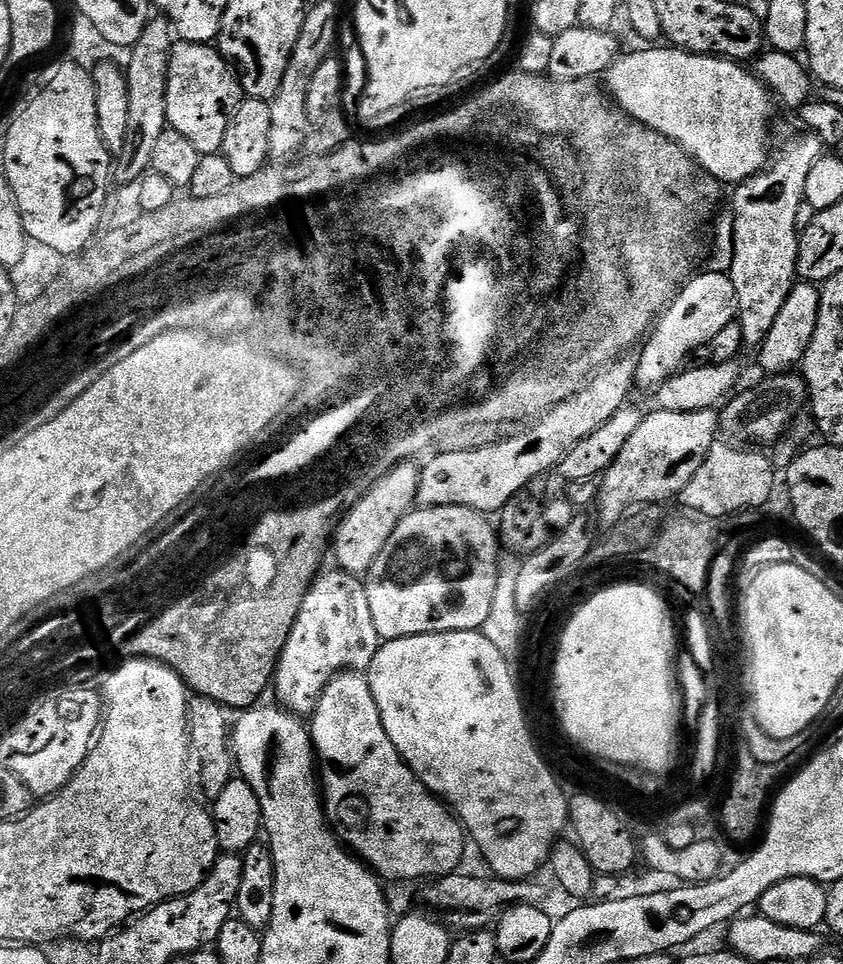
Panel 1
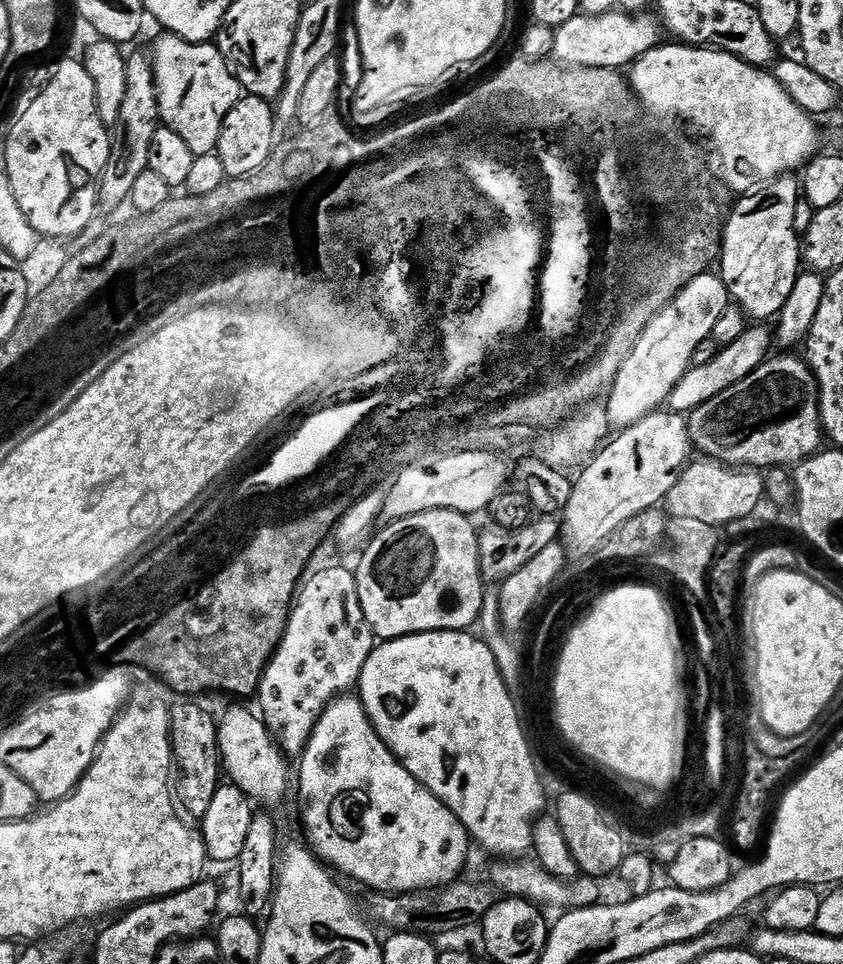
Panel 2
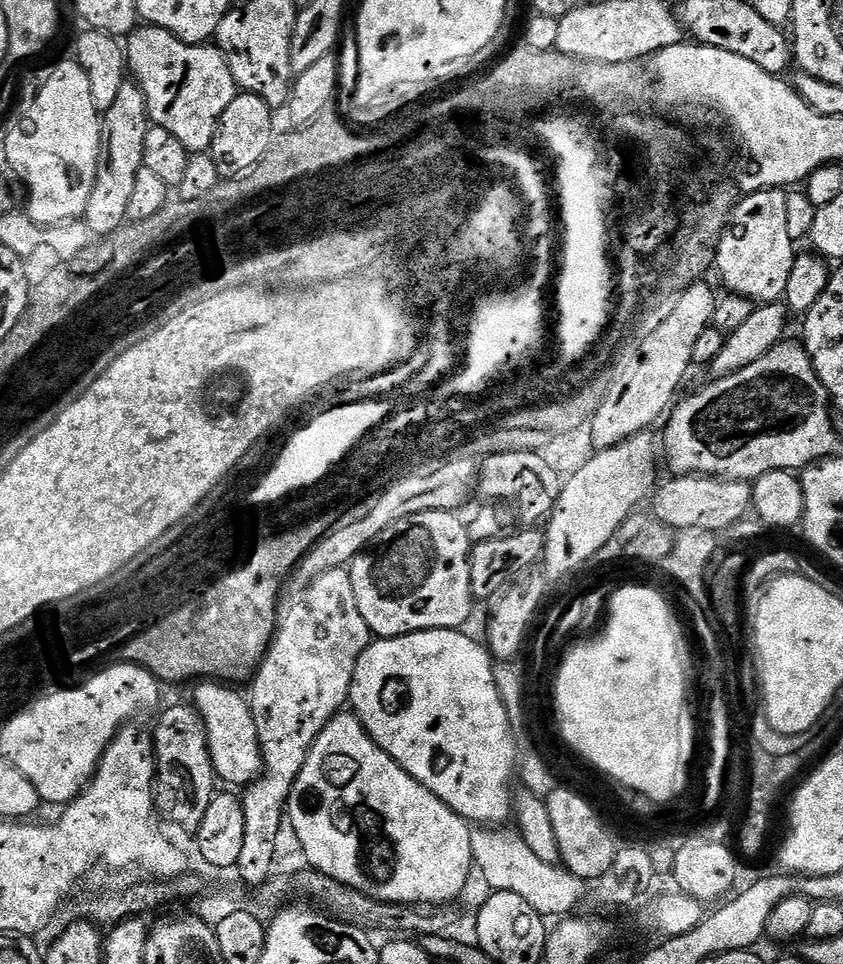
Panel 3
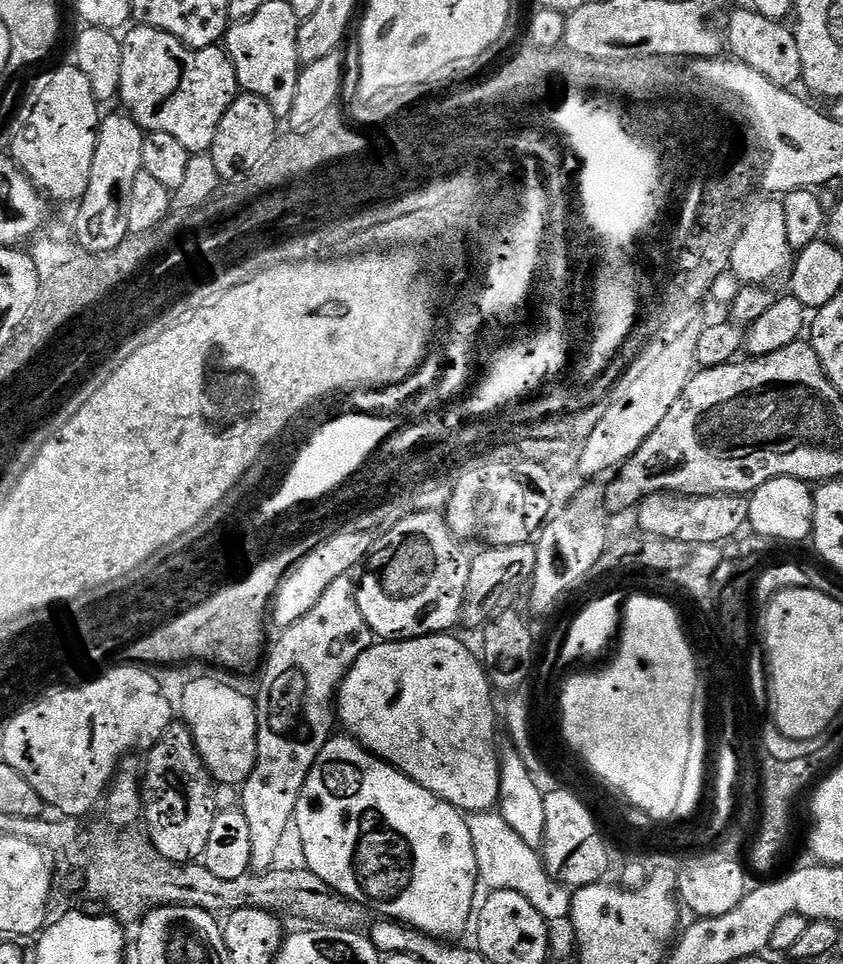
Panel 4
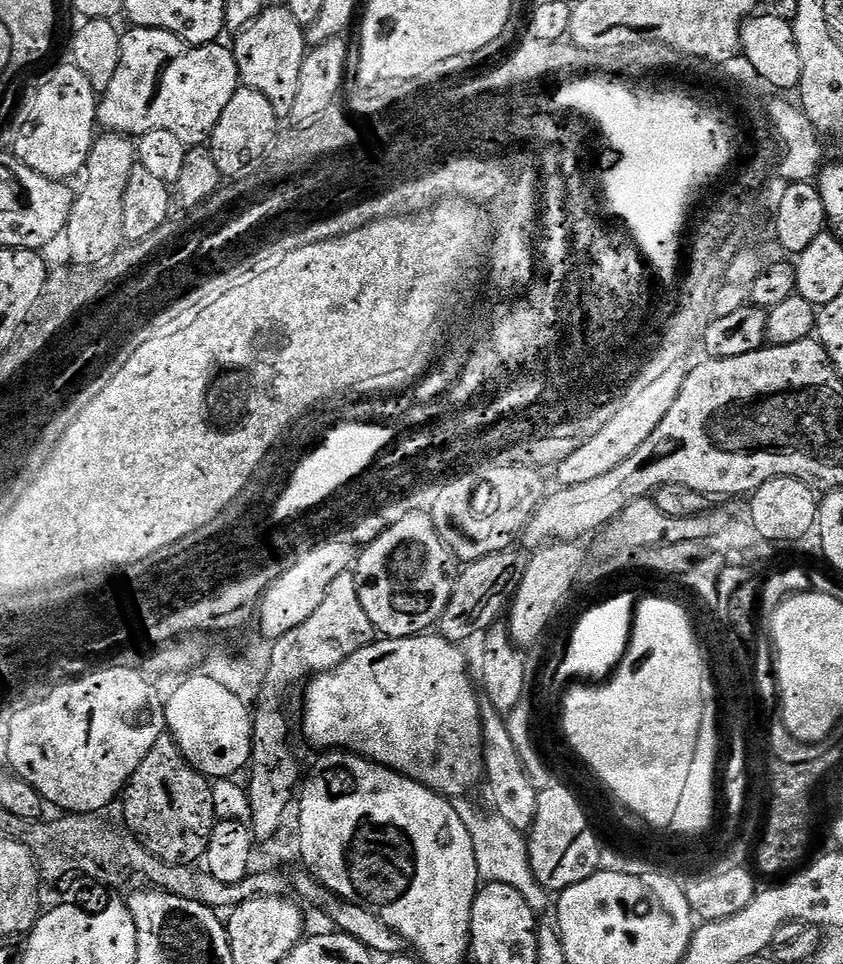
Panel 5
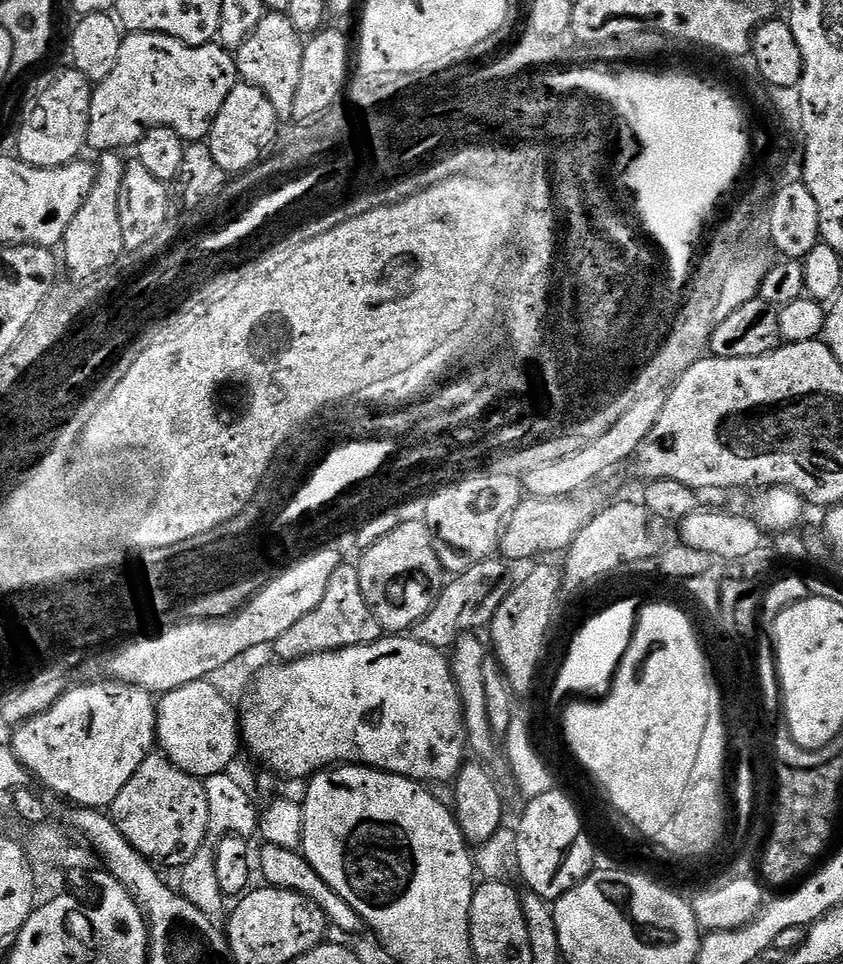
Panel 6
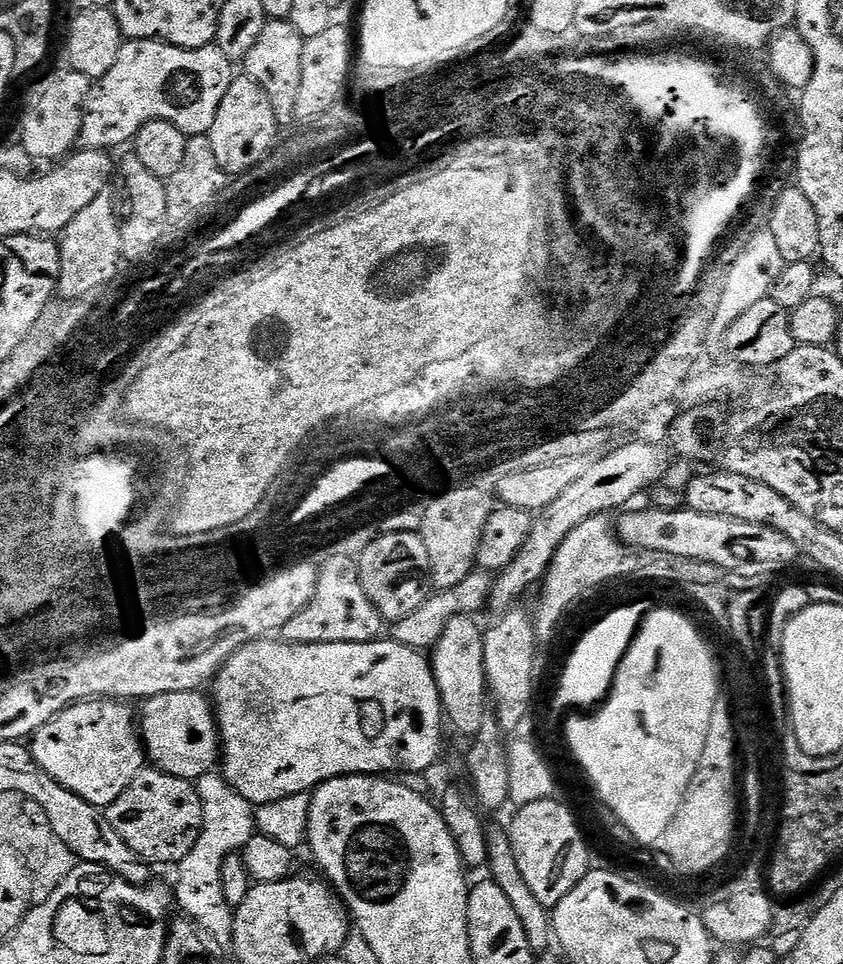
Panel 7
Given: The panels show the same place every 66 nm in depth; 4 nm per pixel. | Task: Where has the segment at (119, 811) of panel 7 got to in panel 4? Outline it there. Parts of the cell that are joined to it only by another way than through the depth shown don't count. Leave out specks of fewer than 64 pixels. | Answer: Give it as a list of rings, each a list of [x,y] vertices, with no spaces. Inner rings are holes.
[[[183,722],[170,725],[147,756],[148,769],[142,772],[142,817],[148,827],[146,835],[158,854],[170,862],[199,861],[210,842],[218,807],[214,781],[196,749],[196,740],[188,725]]]

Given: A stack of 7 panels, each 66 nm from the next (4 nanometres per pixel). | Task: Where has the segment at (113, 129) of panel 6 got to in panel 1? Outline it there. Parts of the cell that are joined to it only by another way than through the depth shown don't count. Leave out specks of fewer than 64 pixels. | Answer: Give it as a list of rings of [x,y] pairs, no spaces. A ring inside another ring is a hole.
[[[173,43],[166,82],[168,127],[178,130],[178,134],[186,134],[201,156],[215,156],[223,149],[226,126],[230,126],[230,118],[243,99],[244,91],[240,88],[235,71],[215,47]]]

